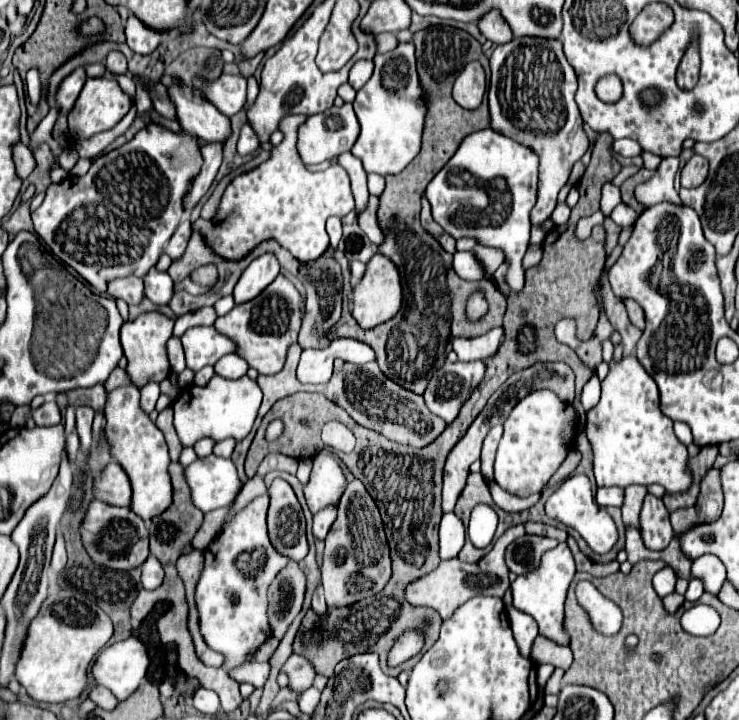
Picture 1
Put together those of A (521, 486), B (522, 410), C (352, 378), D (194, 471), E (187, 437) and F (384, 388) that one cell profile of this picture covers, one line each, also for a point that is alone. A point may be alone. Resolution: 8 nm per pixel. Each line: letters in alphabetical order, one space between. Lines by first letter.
A B
C F
D
E

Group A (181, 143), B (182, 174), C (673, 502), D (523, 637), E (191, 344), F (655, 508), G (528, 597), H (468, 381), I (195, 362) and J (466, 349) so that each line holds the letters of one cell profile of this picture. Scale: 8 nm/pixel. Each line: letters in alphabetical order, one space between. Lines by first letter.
A B
C
D
E I
F
G
H
J

